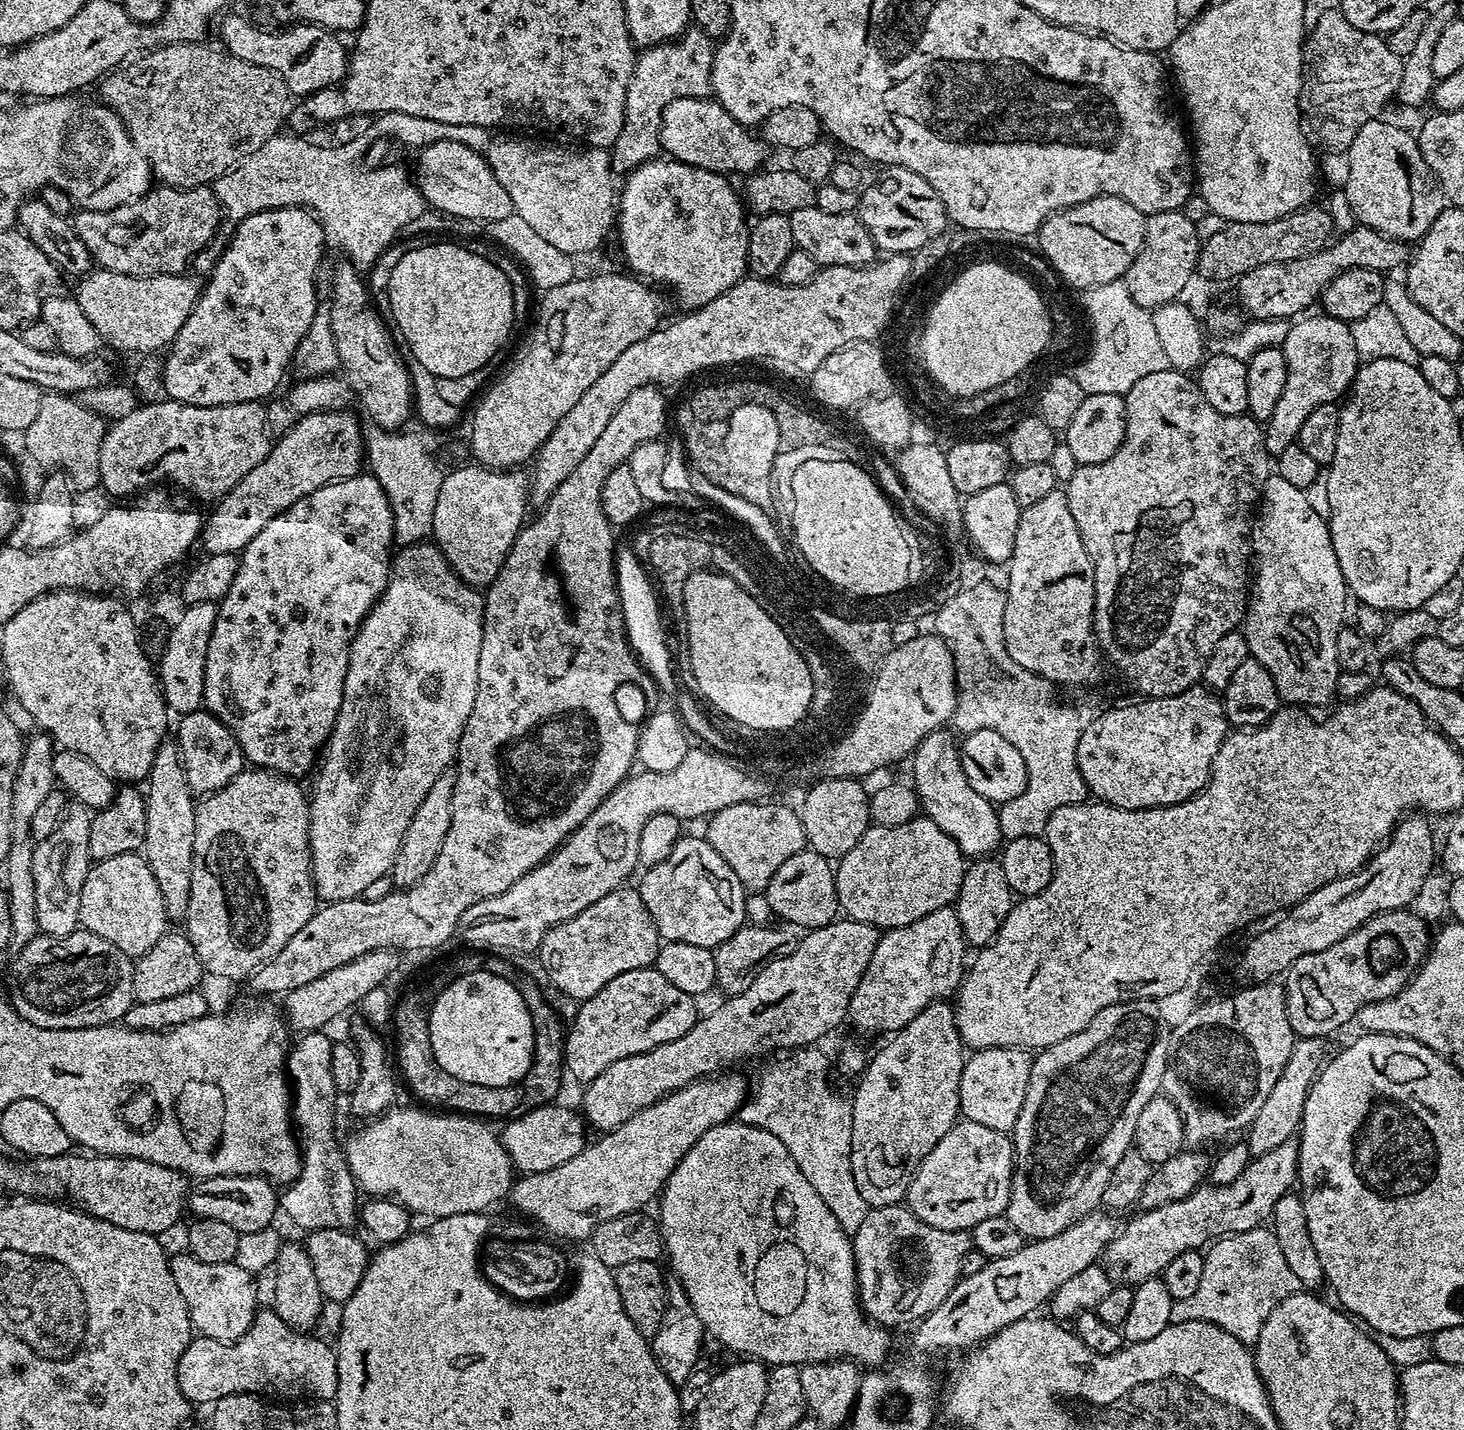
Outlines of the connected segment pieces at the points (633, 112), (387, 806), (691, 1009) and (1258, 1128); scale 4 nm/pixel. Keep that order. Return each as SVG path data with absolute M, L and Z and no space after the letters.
M689 26L675 40L645 48L636 57L634 74L626 90L626 114L624 125L616 141L612 143L610 155L613 169L627 174L647 160L661 155L660 131L662 110L674 102L674 98L708 98L712 96L712 71L716 44L713 37L701 28Z
M421 542L395 553L388 585L352 640L342 706L319 765L320 777L310 788L312 884L321 901L363 897L370 882L391 873L414 810L430 786L453 767L466 718L474 710L483 629L483 595L457 576L439 548Z
M654 966L626 970L618 978L610 978L598 994L583 1001L578 1014L570 1022L564 1039L564 1065L567 1075L587 1082L598 1078L606 1066L622 1062L634 1054L654 1050L674 1038L682 1038L698 1019L697 1001L686 990L678 990Z
M1302 1036L1290 1050L1290 1058L1286 1058L1284 1073L1274 1082L1266 1102L1258 1114L1254 1114L1252 1123L1246 1129L1246 1143L1252 1151L1253 1157L1266 1154L1274 1146L1293 1139L1297 1135L1300 1123L1304 1117L1304 1103L1308 1097L1308 1091L1312 1089L1312 1081L1320 1074L1320 1069L1325 1063L1323 1036Z

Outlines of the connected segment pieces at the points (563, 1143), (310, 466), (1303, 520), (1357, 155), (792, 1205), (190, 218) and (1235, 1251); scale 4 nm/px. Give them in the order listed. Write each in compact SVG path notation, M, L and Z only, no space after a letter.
M551 1102L540 1108L529 1108L505 1123L509 1124L505 1126L504 1132L499 1133L499 1137L517 1173L554 1170L554 1166L570 1162L574 1154L582 1154L586 1146L586 1139L584 1140L586 1121L579 1111L571 1112L570 1109L559 1108L558 1105L559 1103Z
M326 408L318 412L305 412L295 426L279 437L268 451L268 457L238 486L215 501L216 509L203 521L200 544L209 556L214 554L237 554L262 531L262 526L278 514L282 514L298 498L314 494L327 484L357 475L366 460L366 432L360 429L356 416L344 408Z
M1269 475L1260 491L1250 548L1254 553L1254 579L1250 584L1248 611L1244 613L1242 631L1251 659L1262 662L1262 666L1270 670L1270 678L1274 678L1276 692L1285 705L1331 705L1336 696L1338 674L1342 671L1336 639L1345 623L1344 607L1350 601L1350 593L1342 578L1342 566L1338 566L1338 554L1334 554L1327 519L1310 507L1305 489L1285 482L1278 475Z
M1385 118L1366 122L1346 153L1348 173L1344 176L1344 196L1365 228L1378 230L1391 240L1419 241L1434 226L1446 207L1444 191L1422 158L1420 141L1404 128Z
M739 1122L719 1124L706 1130L706 1134L702 1134L702 1138L698 1138L698 1142L694 1142L694 1146L690 1146L688 1153L677 1162L675 1170L664 1183L664 1190L658 1197L659 1204L658 1223L660 1236L664 1239L666 1260L672 1263L675 1279L682 1286L682 1290L686 1290L686 1298L690 1298L694 1314L698 1314L705 1333L711 1339L713 1336L730 1351L740 1352L736 1354L761 1361L768 1366L774 1364L803 1366L841 1358L855 1360L864 1366L880 1366L889 1359L888 1351L892 1348L892 1340L888 1337L889 1329L872 1323L860 1306L860 1293L856 1290L856 1263L850 1236L838 1224L837 1218L830 1214L829 1207L822 1202L817 1191L806 1180L806 1175L798 1168L797 1162L790 1156L789 1150L774 1134Z
M156 186L144 196L123 204L117 208L102 210L80 210L75 213L74 227L78 238L86 242L93 261L101 269L117 271L118 274L134 276L174 275L183 273L188 264L195 261L202 249L213 243L212 235L220 224L222 205L216 201L215 191L211 187L170 188Z
M1261 1226L1259 1228L1251 1228L1245 1232L1233 1232L1230 1236L1221 1236L1215 1242L1207 1245L1204 1252L1204 1265L1202 1266L1202 1278L1195 1293L1190 1298L1182 1298L1181 1300L1174 1300L1172 1302L1172 1309L1170 1310L1170 1318L1173 1324L1185 1324L1191 1320L1201 1320L1202 1322L1210 1322L1214 1326L1218 1326L1222 1330L1226 1330L1230 1334L1234 1334L1234 1338L1238 1338L1246 1345L1255 1345L1256 1339L1262 1334L1262 1326L1266 1322L1266 1318L1270 1318L1270 1314L1277 1306L1286 1298L1290 1298L1295 1292L1301 1291L1302 1285L1298 1274L1293 1274L1290 1271L1290 1266L1286 1266L1286 1258L1282 1258L1282 1250L1278 1246L1278 1238L1272 1233L1271 1227Z

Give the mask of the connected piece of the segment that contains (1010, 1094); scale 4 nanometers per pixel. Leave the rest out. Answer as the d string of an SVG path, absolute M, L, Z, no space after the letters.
M977 1048L964 1061L960 1083L960 1116L990 1126L990 1130L1011 1133L1018 1122L1018 1110L1026 1102L1033 1057L1023 1048Z

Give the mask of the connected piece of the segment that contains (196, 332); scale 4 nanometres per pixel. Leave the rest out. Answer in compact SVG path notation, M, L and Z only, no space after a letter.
M261 208L247 213L248 216L236 228L236 233L228 240L228 245L217 255L216 264L211 268L208 282L203 285L196 305L190 311L185 324L173 338L165 355L165 394L169 400L177 400L180 404L190 406L222 406L223 404L237 404L251 400L267 401L272 392L284 380L284 371L289 371L293 363L293 356L302 338L313 331L316 320L316 271L320 268L320 255L325 248L324 231L320 221L307 208Z

